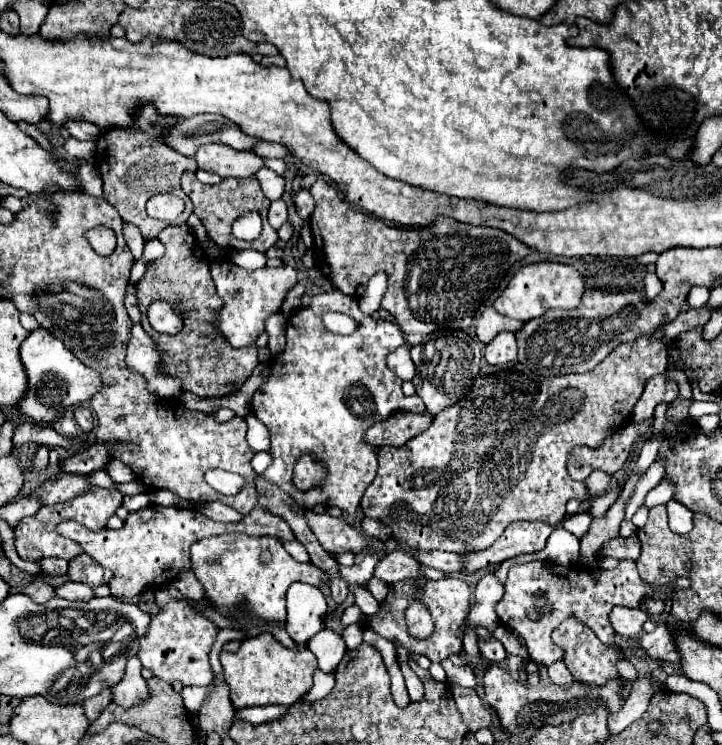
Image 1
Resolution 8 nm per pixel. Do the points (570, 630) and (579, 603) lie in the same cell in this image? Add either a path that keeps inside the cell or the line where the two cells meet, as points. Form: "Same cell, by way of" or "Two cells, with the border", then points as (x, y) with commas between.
Two cells, with the border (562, 660), (563, 650), (553, 643), (552, 632), (568, 618), (575, 618), (578, 622), (589, 627), (603, 643), (609, 645), (616, 644)

